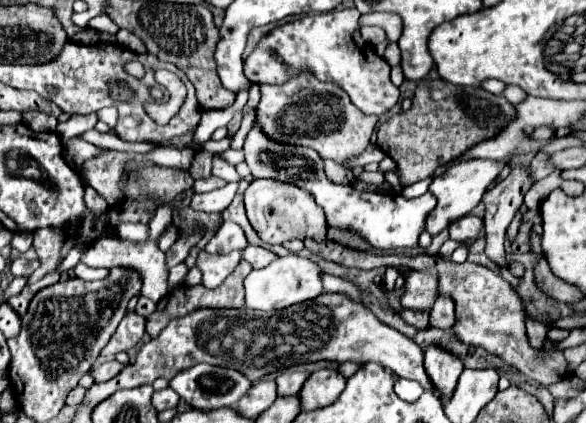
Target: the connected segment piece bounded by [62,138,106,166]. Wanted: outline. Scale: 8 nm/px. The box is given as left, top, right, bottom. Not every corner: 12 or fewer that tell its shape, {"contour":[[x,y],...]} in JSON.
{"contour":[[82,138],[62,142],[66,158],[80,166],[106,152]]}

